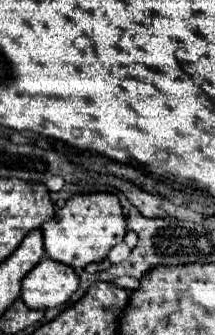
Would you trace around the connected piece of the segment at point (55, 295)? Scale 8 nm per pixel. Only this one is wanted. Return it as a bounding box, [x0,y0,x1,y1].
[21,258,79,310]

